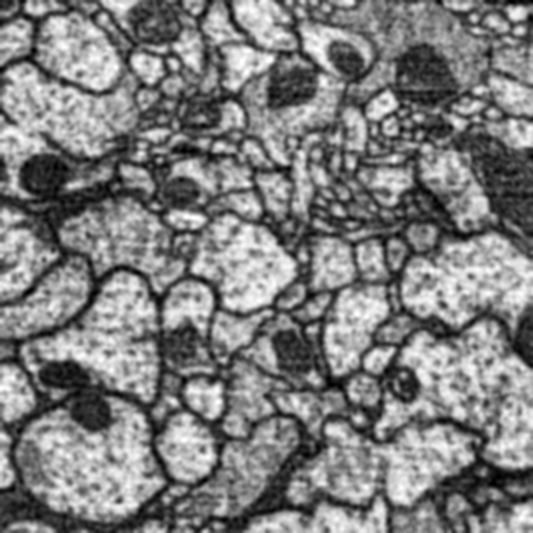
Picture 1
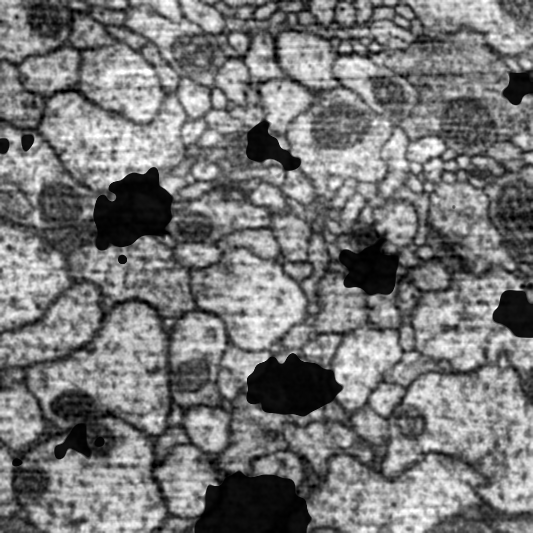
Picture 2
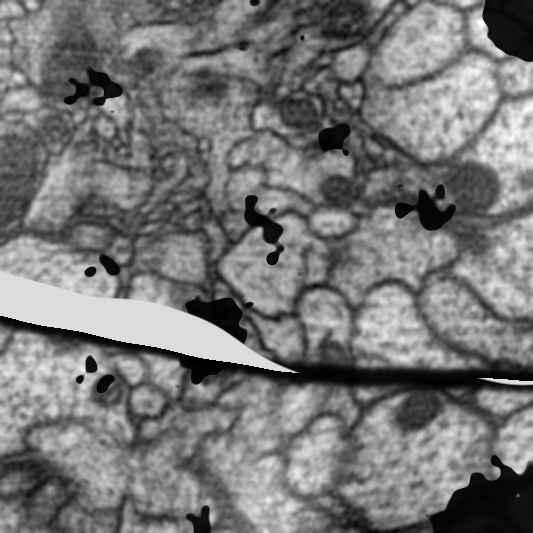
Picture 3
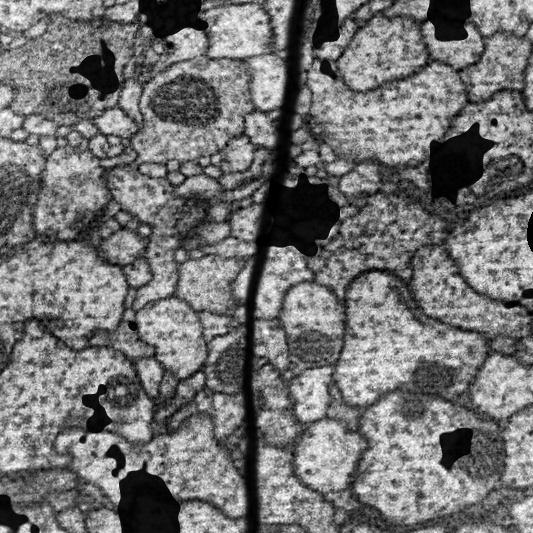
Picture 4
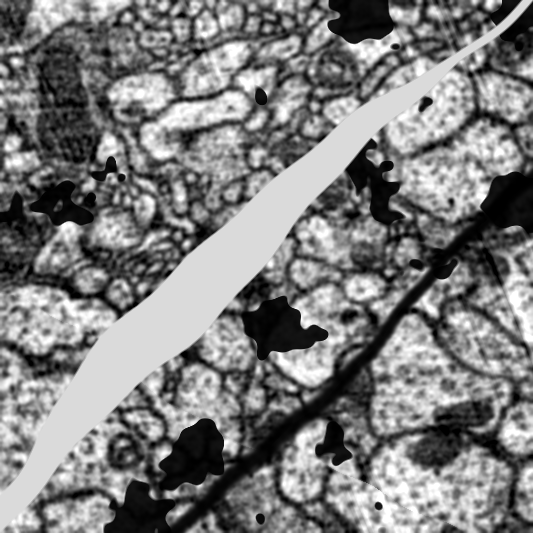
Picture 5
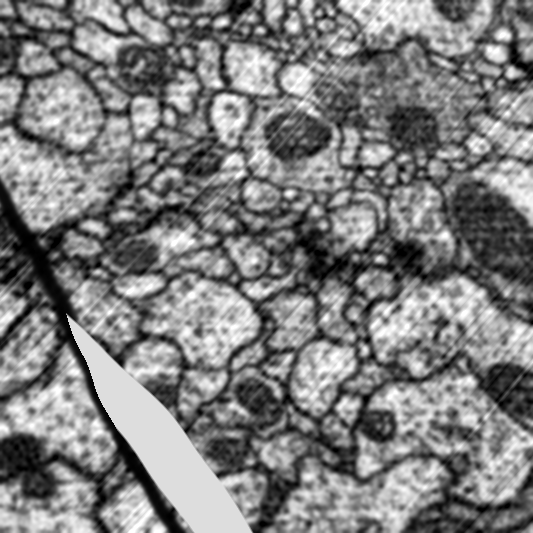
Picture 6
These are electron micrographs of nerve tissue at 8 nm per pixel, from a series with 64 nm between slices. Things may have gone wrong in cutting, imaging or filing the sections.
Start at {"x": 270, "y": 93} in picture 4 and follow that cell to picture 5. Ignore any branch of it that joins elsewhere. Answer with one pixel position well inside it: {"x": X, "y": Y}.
{"x": 164, "y": 138}

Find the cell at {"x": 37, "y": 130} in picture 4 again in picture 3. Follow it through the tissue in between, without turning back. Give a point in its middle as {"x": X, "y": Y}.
{"x": 24, "y": 100}

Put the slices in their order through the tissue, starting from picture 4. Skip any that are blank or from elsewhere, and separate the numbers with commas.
4, 6, 2, 1, 3, 5

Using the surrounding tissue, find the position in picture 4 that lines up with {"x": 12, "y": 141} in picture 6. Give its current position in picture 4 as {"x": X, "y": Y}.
{"x": 424, "y": 77}

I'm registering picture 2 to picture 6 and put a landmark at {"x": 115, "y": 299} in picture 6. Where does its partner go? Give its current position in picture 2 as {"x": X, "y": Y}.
{"x": 170, "y": 267}

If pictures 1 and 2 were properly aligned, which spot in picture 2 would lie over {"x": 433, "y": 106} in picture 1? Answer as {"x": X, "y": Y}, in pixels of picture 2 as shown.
{"x": 479, "y": 151}

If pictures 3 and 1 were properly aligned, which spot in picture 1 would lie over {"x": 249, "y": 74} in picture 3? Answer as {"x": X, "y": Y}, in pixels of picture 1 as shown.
{"x": 250, "y": 75}

